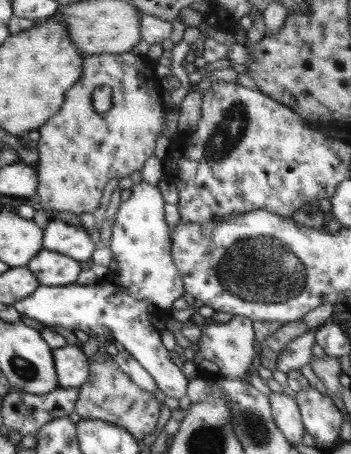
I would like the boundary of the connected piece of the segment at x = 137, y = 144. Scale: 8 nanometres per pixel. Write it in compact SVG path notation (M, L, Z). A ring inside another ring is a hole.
M129 51L86 55L84 64L85 70L80 80L66 94L62 108L38 129L40 139L36 143L38 161L35 165L38 187L35 195L44 210L68 210L78 215L83 212L93 213L99 206L105 184L111 178L121 179L135 170L141 171L145 160L155 152L157 137L166 128L163 95L168 91L163 78L155 73L156 63L153 59ZM105 84L113 91L112 107L99 114L93 107L92 95L97 86Z

